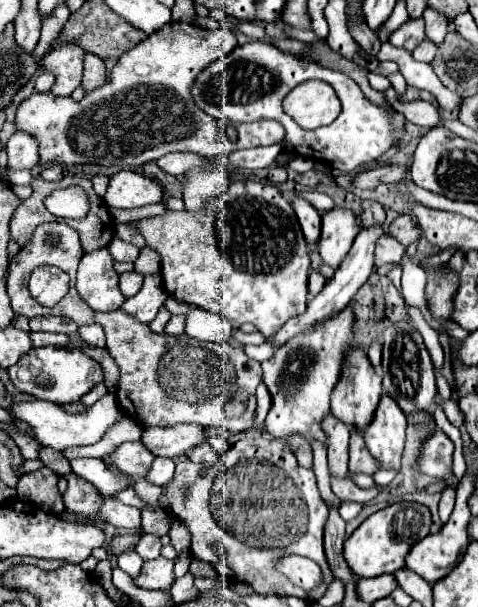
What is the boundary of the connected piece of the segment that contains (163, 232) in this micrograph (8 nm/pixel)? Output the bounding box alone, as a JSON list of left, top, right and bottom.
[132,170,309,338]

